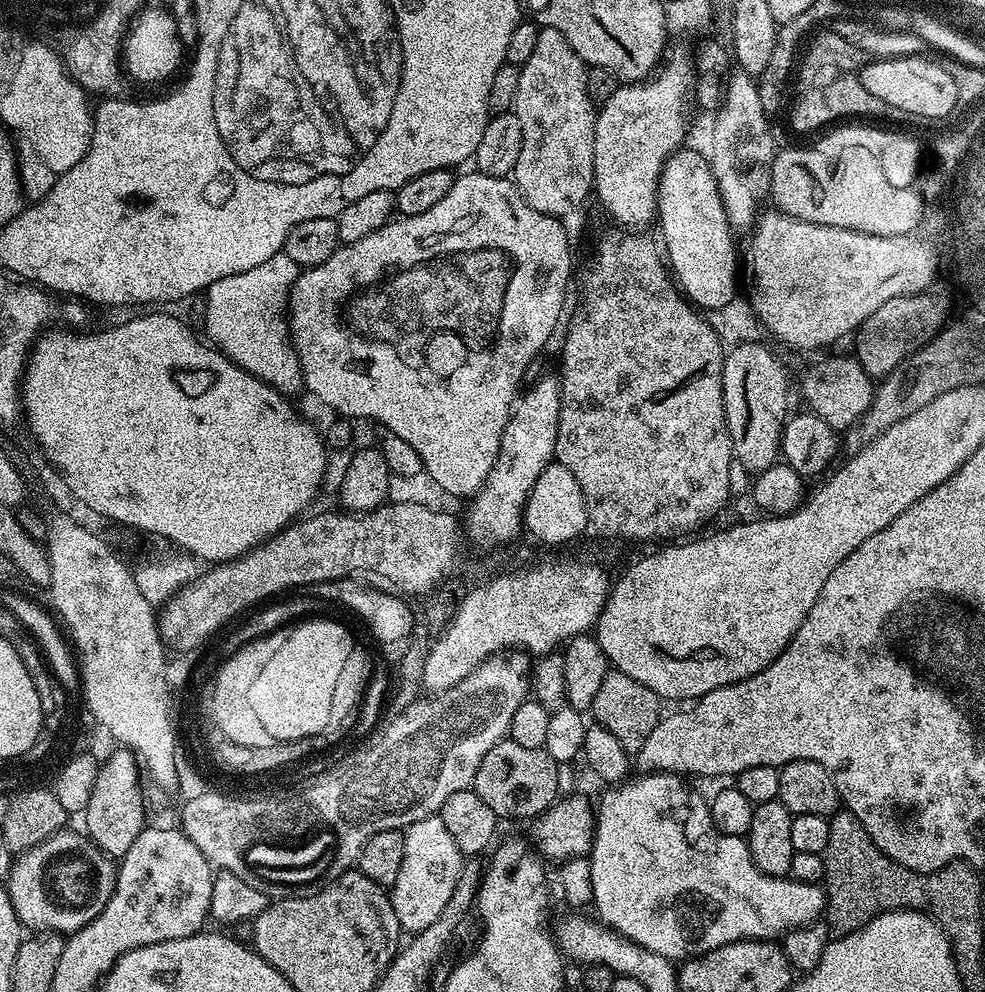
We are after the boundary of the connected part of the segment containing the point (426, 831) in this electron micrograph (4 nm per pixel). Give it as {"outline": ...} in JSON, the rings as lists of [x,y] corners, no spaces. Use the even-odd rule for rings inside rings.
{"outline":[[[439,814],[409,824],[404,832],[404,845],[406,850],[402,854],[398,882],[392,884],[390,895],[392,909],[401,929],[405,933],[415,934],[438,922],[466,860],[461,856],[458,846],[454,846],[454,838],[446,831],[446,822],[442,822]]]}

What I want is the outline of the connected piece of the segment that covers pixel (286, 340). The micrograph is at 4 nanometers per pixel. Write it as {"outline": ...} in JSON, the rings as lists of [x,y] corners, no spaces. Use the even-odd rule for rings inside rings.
{"outline":[[[281,251],[274,254],[274,258],[242,274],[218,278],[218,282],[214,282],[202,296],[204,328],[209,336],[207,339],[227,360],[233,360],[242,370],[254,374],[254,378],[285,394],[301,391],[304,383],[300,359],[290,339],[288,321],[284,317],[288,296],[301,271],[294,258]]]}

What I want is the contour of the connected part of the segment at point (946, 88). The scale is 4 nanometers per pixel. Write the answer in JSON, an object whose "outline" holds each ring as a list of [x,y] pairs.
{"outline":[[[905,55],[902,58],[894,58],[893,60],[875,60],[874,63],[872,64],[867,64],[866,67],[861,68],[858,75],[860,78],[860,81],[862,82],[862,86],[866,86],[866,90],[870,90],[870,94],[874,94],[874,98],[882,98],[882,102],[886,102],[890,106],[898,106],[898,110],[902,110],[906,114],[914,114],[919,118],[921,121],[923,120],[940,120],[943,121],[945,118],[943,116],[948,116],[951,114],[952,111],[955,110],[956,104],[961,101],[960,95],[958,94],[958,86],[954,82],[954,78],[950,78],[950,74],[946,74],[946,70],[942,70],[942,66],[940,65],[939,62],[937,62],[935,59],[932,60],[927,60],[928,56],[927,55],[919,55],[919,56],[909,56]]]}

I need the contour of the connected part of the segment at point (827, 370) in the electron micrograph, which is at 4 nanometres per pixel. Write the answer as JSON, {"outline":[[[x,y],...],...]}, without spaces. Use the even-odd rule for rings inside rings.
{"outline":[[[848,356],[820,360],[813,368],[806,369],[800,380],[800,392],[808,403],[805,404],[807,411],[813,412],[837,430],[847,430],[860,416],[866,414],[874,391],[873,377],[865,372],[859,360]]]}

